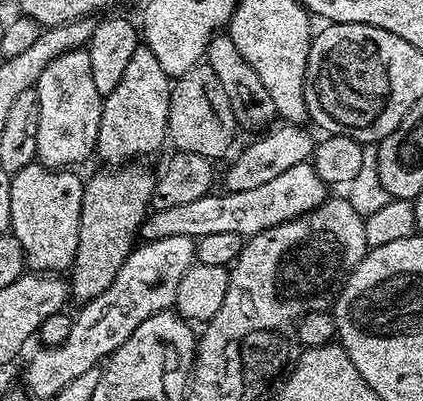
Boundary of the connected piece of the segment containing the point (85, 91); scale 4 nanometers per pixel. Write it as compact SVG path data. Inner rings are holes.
M89 50L69 51L56 57L40 73L36 84L40 105L37 162L44 167L74 169L95 154L100 129L103 96L92 81Z

